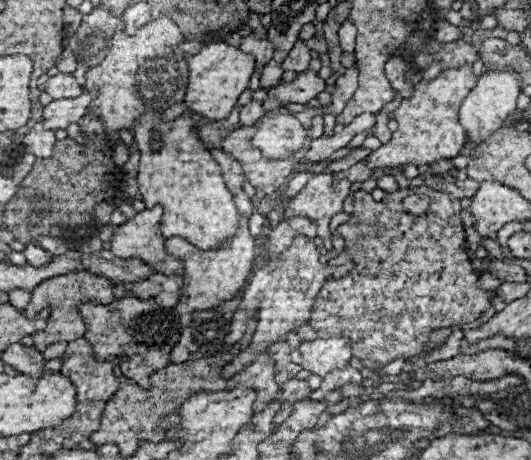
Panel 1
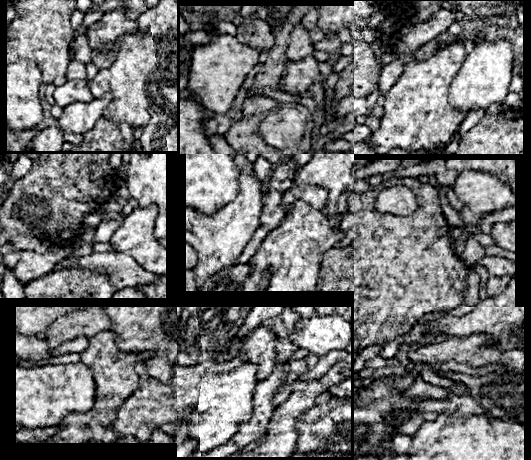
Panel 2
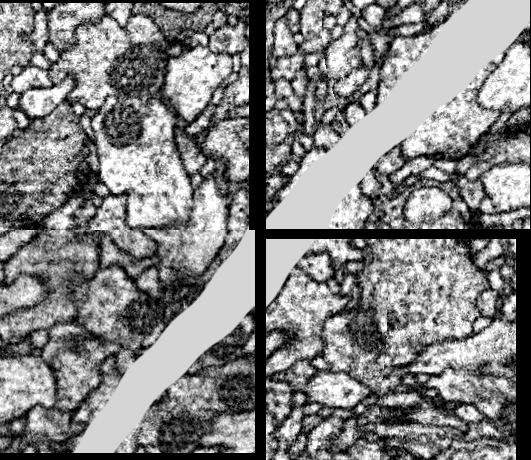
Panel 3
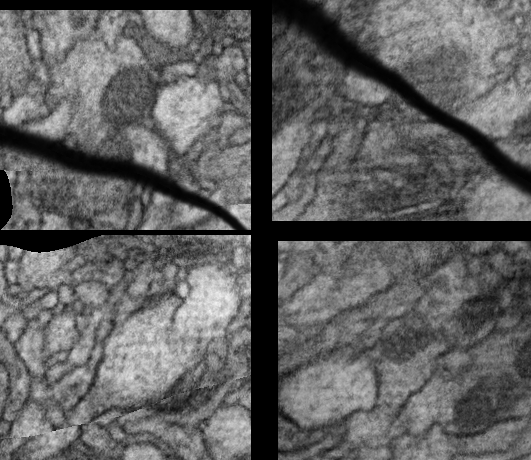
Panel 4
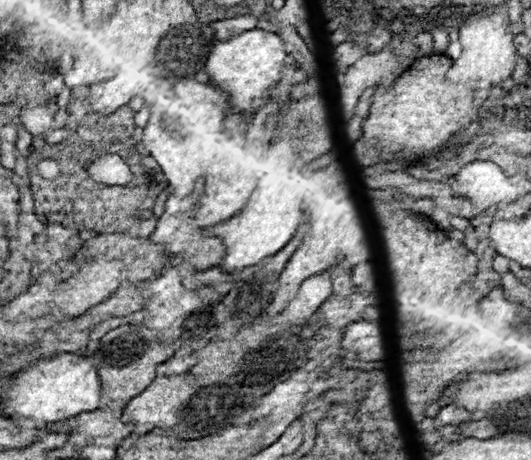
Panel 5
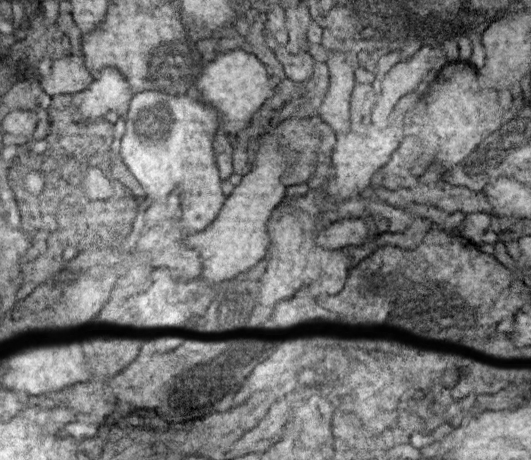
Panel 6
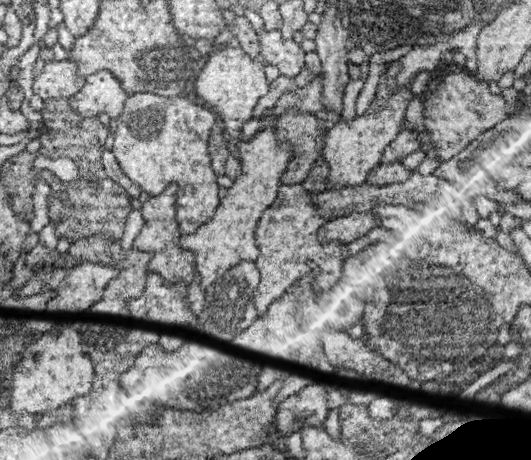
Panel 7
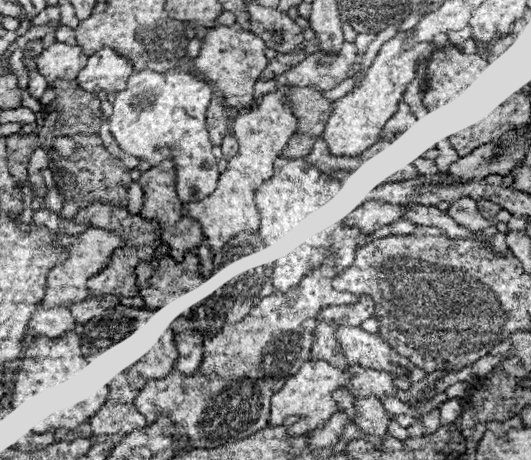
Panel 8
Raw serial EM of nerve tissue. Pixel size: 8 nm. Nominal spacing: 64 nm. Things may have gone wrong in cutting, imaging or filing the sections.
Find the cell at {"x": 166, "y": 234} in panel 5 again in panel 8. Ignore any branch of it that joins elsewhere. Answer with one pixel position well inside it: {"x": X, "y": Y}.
{"x": 180, "y": 234}

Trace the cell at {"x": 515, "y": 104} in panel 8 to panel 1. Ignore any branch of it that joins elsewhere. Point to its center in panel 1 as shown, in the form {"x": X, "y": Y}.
{"x": 429, "y": 130}

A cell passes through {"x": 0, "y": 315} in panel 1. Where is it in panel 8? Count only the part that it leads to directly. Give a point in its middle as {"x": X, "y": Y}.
{"x": 88, "y": 254}

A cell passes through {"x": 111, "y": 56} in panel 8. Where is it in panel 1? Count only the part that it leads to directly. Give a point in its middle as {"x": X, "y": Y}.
{"x": 62, "y": 113}

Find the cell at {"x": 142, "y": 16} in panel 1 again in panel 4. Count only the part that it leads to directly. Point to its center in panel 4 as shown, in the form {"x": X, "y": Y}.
{"x": 110, "y": 27}

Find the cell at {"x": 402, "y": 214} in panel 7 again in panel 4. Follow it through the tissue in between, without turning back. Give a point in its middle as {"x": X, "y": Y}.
{"x": 93, "y": 435}

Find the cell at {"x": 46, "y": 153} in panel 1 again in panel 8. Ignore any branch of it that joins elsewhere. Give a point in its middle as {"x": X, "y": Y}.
{"x": 9, "y": 96}

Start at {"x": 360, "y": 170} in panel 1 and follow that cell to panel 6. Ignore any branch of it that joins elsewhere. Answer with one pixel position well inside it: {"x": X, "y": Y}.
{"x": 405, "y": 158}

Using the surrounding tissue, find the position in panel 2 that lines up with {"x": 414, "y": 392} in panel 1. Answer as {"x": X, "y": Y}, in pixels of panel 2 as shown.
{"x": 404, "y": 378}

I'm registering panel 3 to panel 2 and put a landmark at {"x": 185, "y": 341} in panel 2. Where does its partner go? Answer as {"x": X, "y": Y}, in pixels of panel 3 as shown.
{"x": 161, "y": 322}

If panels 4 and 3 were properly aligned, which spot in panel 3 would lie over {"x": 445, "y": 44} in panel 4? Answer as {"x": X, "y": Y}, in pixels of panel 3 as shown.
{"x": 432, "y": 288}

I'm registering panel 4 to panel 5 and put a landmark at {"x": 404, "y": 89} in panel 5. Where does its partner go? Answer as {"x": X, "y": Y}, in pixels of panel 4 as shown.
{"x": 136, "y": 328}

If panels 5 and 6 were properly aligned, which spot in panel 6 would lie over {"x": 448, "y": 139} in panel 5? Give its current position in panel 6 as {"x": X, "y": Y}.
{"x": 473, "y": 153}

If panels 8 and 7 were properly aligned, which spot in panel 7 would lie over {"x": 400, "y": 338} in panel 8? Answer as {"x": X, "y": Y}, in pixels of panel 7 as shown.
{"x": 395, "y": 342}

